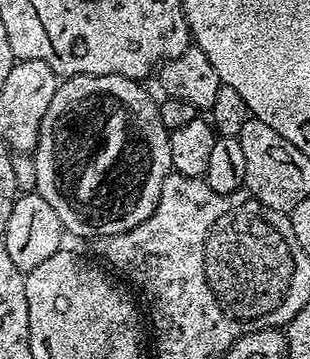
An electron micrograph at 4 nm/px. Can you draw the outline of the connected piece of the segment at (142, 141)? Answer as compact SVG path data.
M75 75L58 82L55 97L43 117L43 125L39 129L37 138L37 150L32 152L32 157L35 161L36 194L41 195L43 201L47 201L47 205L51 205L51 209L55 209L55 214L59 216L59 221L70 236L78 235L81 239L95 238L94 240L96 240L98 237L127 233L131 229L143 225L143 221L147 221L147 217L151 217L151 213L155 213L155 209L159 205L163 181L173 171L171 145L169 144L170 132L161 120L161 108L158 100L153 100L141 87L144 86L138 80L128 79L122 75Z

